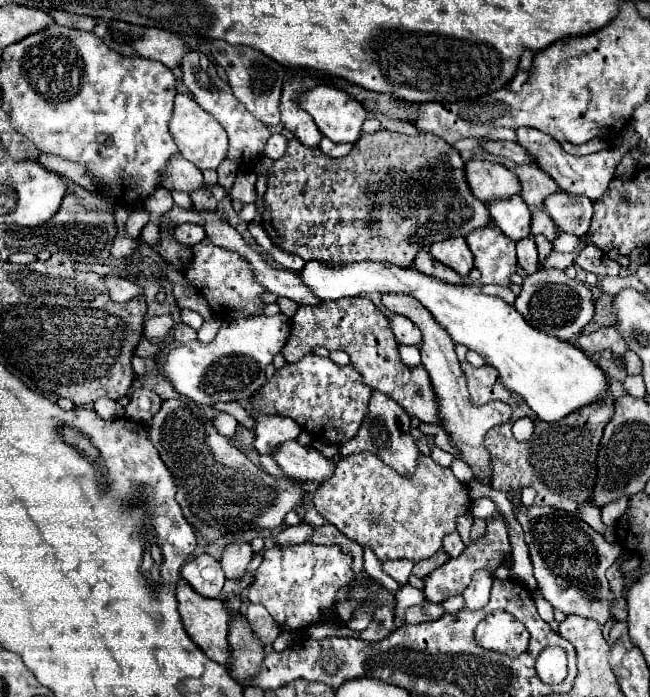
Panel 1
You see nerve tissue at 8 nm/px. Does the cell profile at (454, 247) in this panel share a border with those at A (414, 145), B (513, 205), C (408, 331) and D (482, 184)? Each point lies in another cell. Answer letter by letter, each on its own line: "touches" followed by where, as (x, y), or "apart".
A: touches (445, 239)
B: apart
C: apart
D: apart

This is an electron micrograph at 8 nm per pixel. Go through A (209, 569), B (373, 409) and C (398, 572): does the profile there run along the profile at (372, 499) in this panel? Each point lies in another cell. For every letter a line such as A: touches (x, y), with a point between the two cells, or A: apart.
A: apart
B: touches (384, 461)
C: touches (399, 559)

